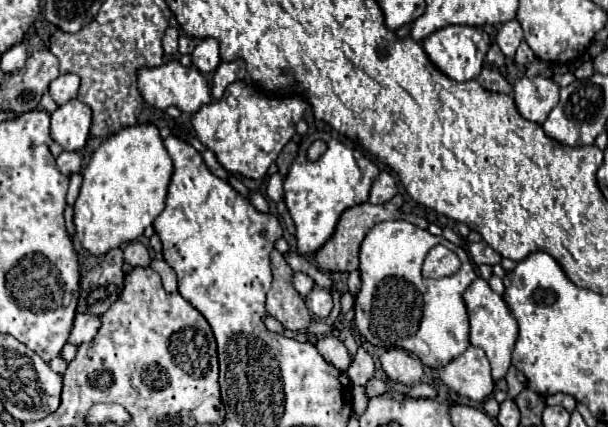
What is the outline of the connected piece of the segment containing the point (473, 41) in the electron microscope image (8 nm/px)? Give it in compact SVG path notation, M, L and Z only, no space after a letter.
M445 26L437 32L433 32L431 36L427 36L421 42L425 54L429 56L431 64L447 74L449 78L457 80L457 82L465 82L465 80L475 80L481 72L483 66L483 58L489 50L489 36L483 28L473 28L473 26Z

